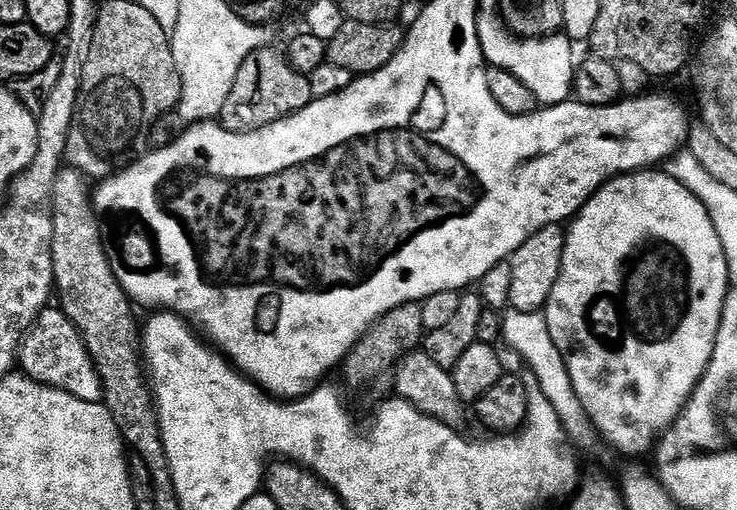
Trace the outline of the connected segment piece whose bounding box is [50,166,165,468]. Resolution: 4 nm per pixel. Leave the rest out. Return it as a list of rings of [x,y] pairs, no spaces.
[[[64,166],[58,170],[55,182],[52,184],[50,197],[52,213],[51,261],[54,264],[54,290],[57,301],[60,300],[58,306],[80,335],[92,360],[92,365],[100,378],[102,402],[119,425],[125,443],[131,449],[133,447],[144,458],[143,463],[147,467],[156,468],[158,465],[161,467],[165,463],[165,459],[160,442],[160,431],[156,424],[151,393],[144,379],[140,356],[137,347],[135,350],[133,346],[135,342],[136,345],[138,342],[138,324],[136,328],[132,314],[133,305],[109,266],[100,223],[92,205],[92,192],[86,183],[88,183],[87,179],[82,172],[71,166]]]

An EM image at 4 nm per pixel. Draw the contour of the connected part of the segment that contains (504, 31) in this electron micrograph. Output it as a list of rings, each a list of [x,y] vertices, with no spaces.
[[[497,24],[483,25],[480,28],[480,51],[484,53],[485,61],[492,64],[493,69],[514,74],[514,78],[518,78],[526,86],[526,90],[530,90],[537,105],[565,103],[572,93],[573,41],[564,34],[547,36],[542,40],[521,40],[511,35],[507,27]]]

